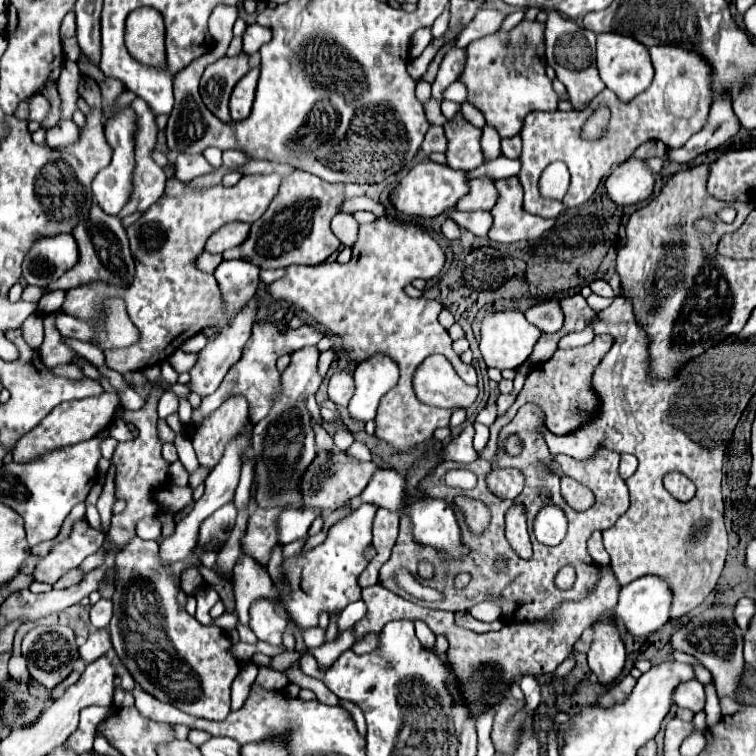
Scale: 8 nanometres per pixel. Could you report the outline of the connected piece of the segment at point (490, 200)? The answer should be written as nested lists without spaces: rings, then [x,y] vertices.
[[[479,177],[479,179],[471,179],[471,191],[459,199],[457,207],[459,211],[491,211],[493,205],[497,203],[497,187],[495,187],[495,179],[493,177]]]

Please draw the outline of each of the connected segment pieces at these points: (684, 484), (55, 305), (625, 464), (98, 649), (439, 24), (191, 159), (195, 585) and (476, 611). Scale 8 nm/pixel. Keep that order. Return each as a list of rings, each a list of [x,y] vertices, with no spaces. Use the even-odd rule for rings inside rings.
[[[679,471],[666,474],[663,477],[663,485],[679,501],[689,501],[695,495],[695,485]]]
[[[55,290],[43,295],[38,302],[38,309],[46,314],[59,310],[65,300],[65,295],[66,291],[63,290]]]
[[[621,455],[619,463],[619,477],[625,481],[629,475],[633,475],[637,469],[637,459],[633,455]]]
[[[91,629],[87,641],[79,647],[79,653],[87,661],[95,661],[111,649],[111,639],[107,629]]]
[[[445,9],[445,11],[437,17],[437,21],[433,23],[433,27],[431,27],[431,35],[433,35],[433,37],[443,37],[445,31],[447,31],[447,23],[449,23],[449,11]]]
[[[179,153],[175,165],[177,165],[175,177],[177,177],[179,181],[185,181],[185,183],[191,181],[191,179],[195,179],[195,177],[199,177],[199,175],[205,175],[205,173],[213,173],[213,171],[215,171],[215,169],[205,161],[203,155]]]
[[[187,569],[181,575],[181,589],[191,595],[195,589],[199,589],[203,585],[203,575],[199,573],[199,569]]]
[[[485,599],[485,601],[481,601],[479,605],[473,606],[469,610],[469,613],[479,621],[491,623],[491,621],[495,621],[495,617],[501,615],[501,609],[499,609],[497,603]]]

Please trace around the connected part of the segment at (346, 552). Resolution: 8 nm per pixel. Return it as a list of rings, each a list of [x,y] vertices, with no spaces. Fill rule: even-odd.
[[[363,503],[349,517],[333,525],[329,529],[327,539],[319,547],[307,551],[305,555],[283,559],[284,575],[290,586],[290,593],[281,595],[281,603],[287,609],[289,617],[301,629],[316,627],[321,611],[333,613],[361,599],[361,587],[357,585],[357,577],[369,565],[369,559],[365,557],[365,549],[371,545],[371,525],[375,511],[377,505]]]

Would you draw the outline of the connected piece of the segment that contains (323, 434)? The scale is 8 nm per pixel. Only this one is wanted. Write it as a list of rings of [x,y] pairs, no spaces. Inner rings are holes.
[[[311,417],[311,422],[314,424],[313,429],[315,432],[316,446],[320,446],[321,449],[324,449],[326,451],[331,451],[331,449],[334,449],[335,445],[332,437],[326,432],[326,430],[321,429],[315,423],[312,417]]]

